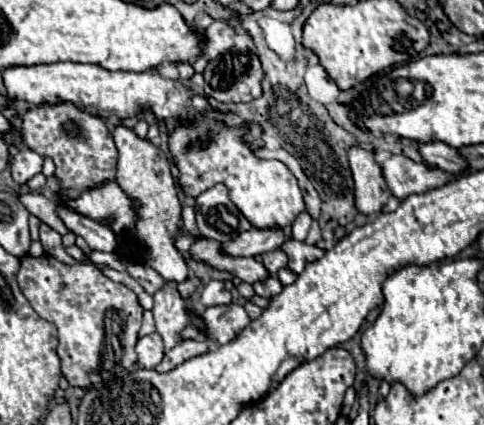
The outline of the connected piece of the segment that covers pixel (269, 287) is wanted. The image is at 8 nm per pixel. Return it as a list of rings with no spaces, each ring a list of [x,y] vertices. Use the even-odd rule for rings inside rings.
[[[269,275],[269,279],[265,279],[265,281],[261,281],[261,283],[255,283],[253,287],[255,287],[255,293],[257,293],[257,295],[267,297],[267,299],[271,299],[273,295],[277,295],[277,293],[283,289],[283,285],[279,283],[279,279],[277,279],[275,275]]]

